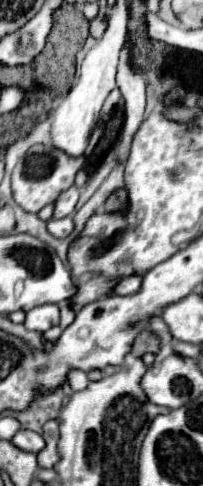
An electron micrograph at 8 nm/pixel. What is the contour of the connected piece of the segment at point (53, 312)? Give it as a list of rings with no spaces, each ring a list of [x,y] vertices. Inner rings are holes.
[[[43,305],[43,307],[35,307],[31,311],[25,313],[25,323],[23,323],[29,331],[47,331],[53,325],[59,325],[59,307],[57,305]]]

